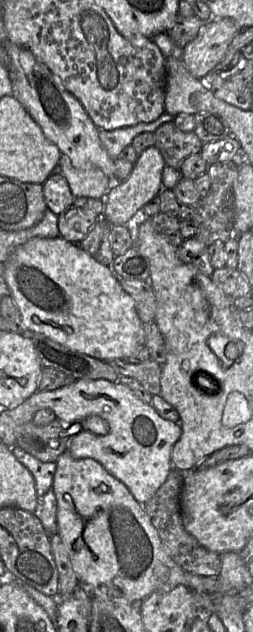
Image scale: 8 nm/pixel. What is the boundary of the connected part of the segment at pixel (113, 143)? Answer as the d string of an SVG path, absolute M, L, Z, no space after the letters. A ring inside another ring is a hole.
M163 113L150 123L139 123L134 126L122 127L115 130L98 128L99 138L109 156L115 161L121 151L131 145L133 139L143 132L154 133L162 124L172 122L174 116Z

